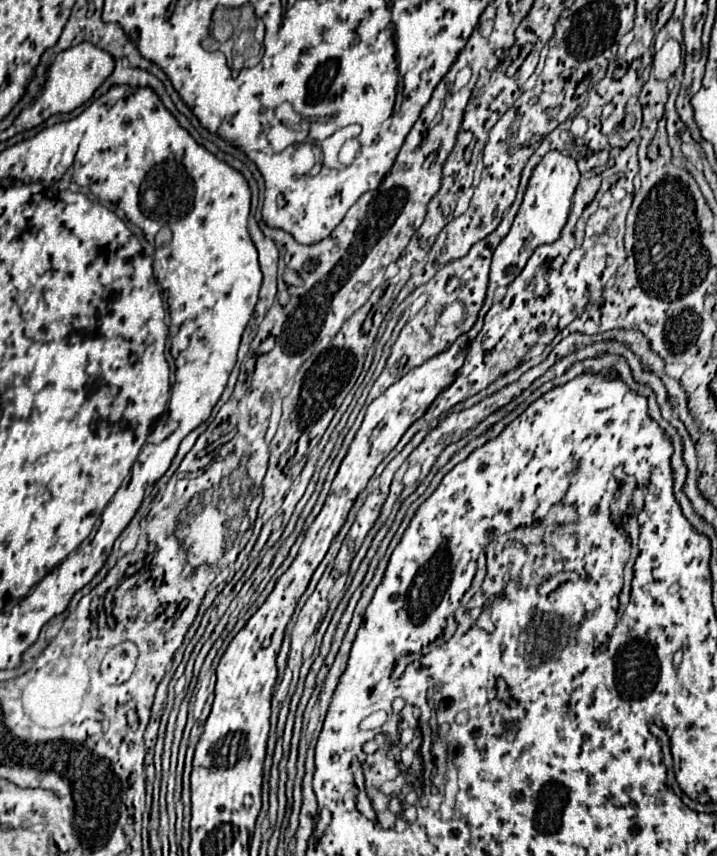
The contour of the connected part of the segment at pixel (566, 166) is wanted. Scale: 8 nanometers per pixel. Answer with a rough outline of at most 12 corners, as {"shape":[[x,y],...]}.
{"shape":[[550,151],[536,165],[490,285],[510,285],[534,249],[560,237],[580,179]]}

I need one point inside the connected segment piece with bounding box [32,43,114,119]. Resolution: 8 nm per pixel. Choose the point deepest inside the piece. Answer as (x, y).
(75, 74)

